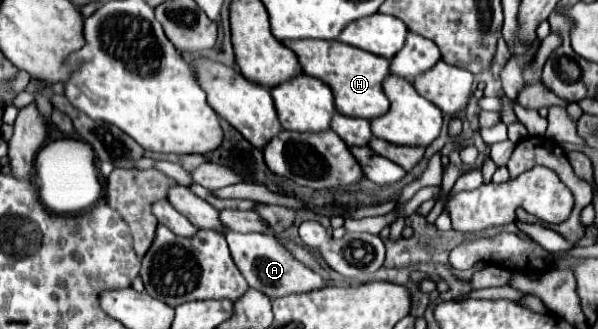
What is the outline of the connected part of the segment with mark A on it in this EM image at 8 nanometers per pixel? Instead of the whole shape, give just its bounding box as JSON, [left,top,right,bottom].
[226,230,326,298]

